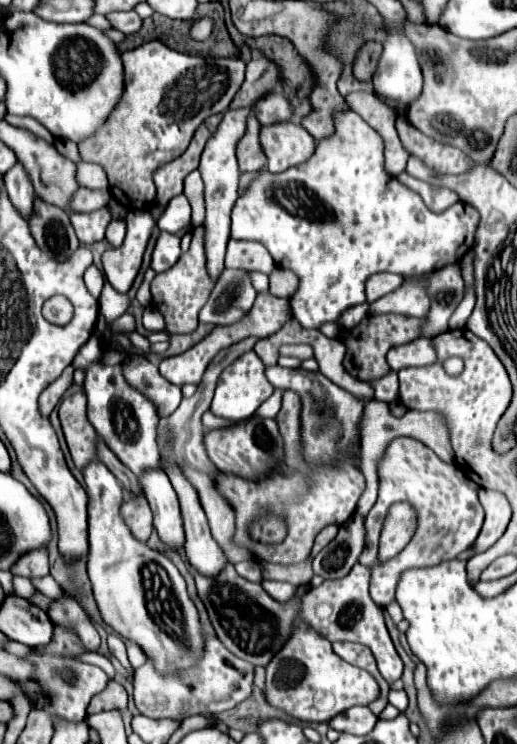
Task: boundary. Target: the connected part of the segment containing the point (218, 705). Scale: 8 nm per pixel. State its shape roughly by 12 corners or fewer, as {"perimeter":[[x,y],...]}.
{"perimeter":[[207,636],[199,666],[135,670],[149,718],[219,714],[253,688],[253,664]]}

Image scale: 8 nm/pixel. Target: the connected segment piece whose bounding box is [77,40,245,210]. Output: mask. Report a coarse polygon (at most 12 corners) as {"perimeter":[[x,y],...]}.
{"perimeter":[[159,40],[123,52],[125,90],[77,146],[129,210],[243,84],[239,58]]}

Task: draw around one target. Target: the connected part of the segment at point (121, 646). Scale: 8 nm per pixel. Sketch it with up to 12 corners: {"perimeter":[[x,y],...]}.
{"perimeter":[[109,636],[109,650],[127,670],[131,664],[125,642]]}

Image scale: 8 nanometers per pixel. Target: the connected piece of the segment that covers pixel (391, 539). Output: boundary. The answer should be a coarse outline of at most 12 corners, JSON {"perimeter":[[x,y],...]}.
{"perimeter":[[393,504],[383,522],[377,560],[395,558],[413,538],[417,512]]}

